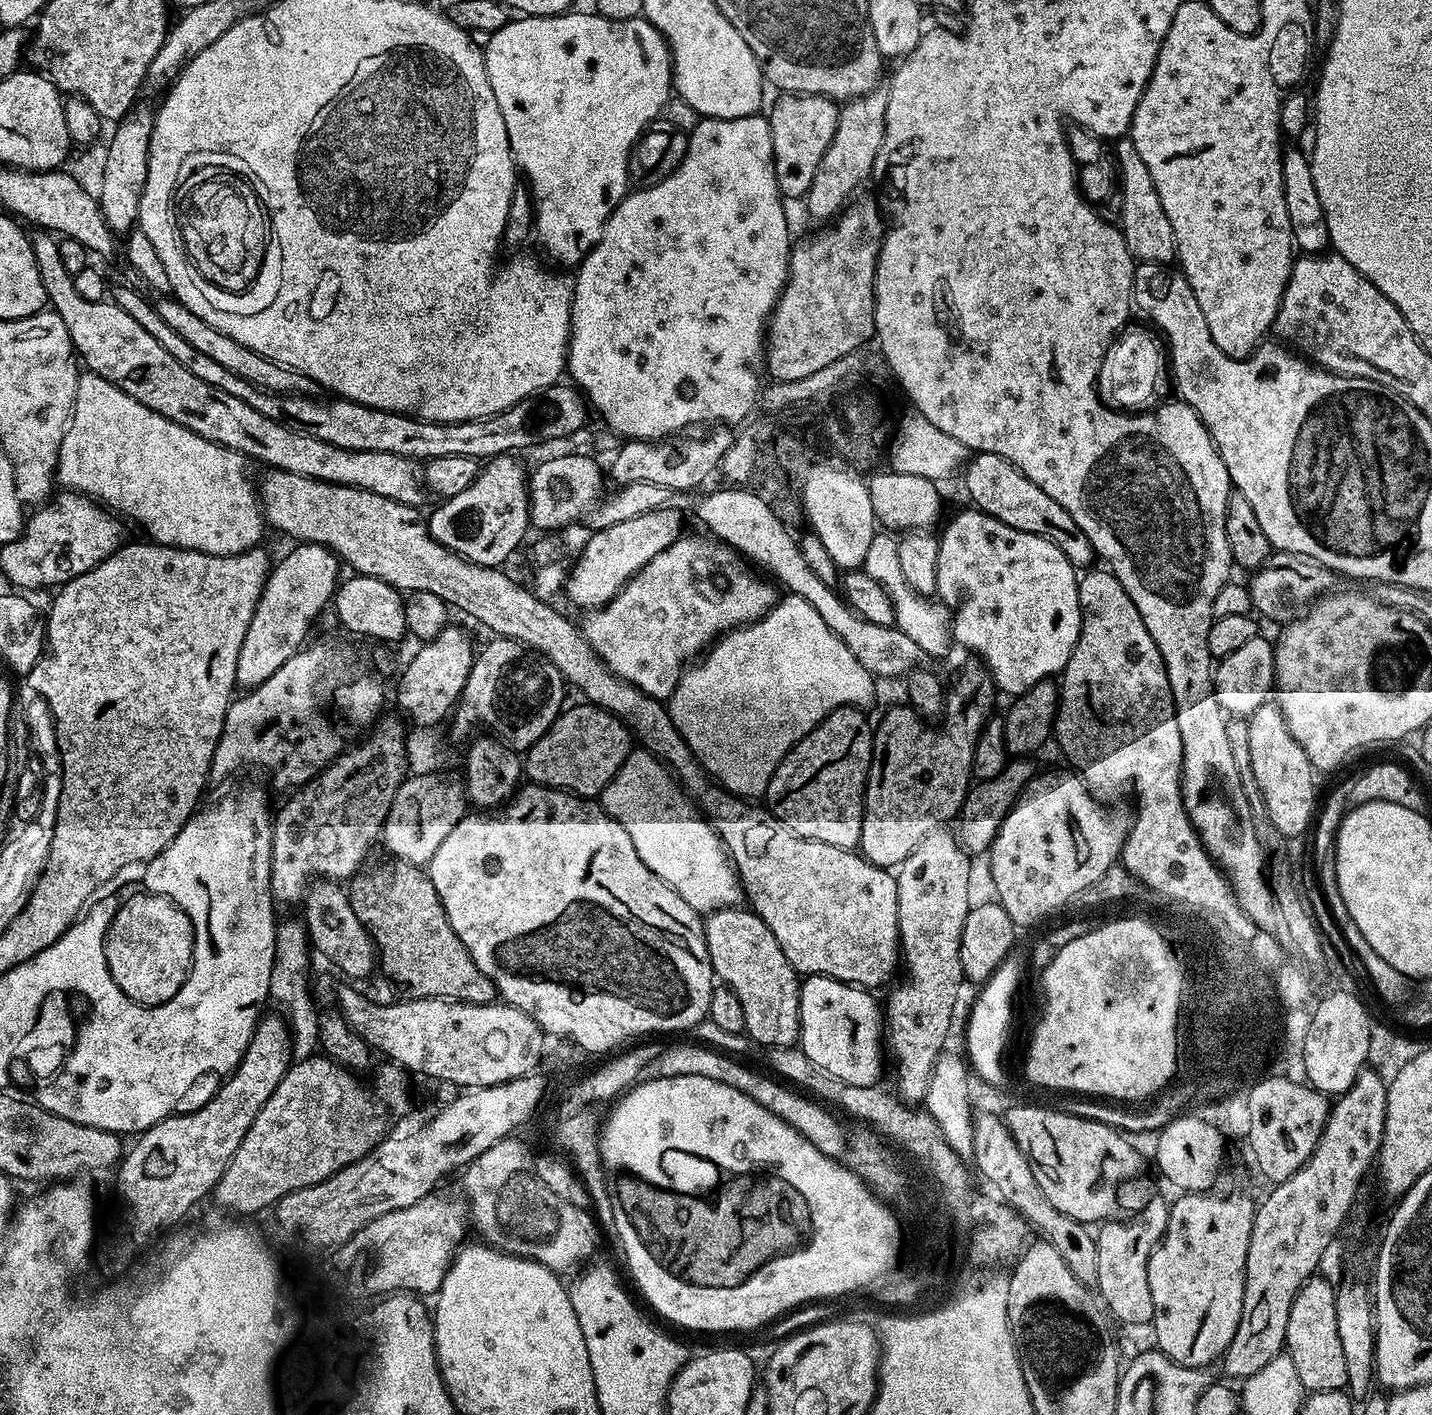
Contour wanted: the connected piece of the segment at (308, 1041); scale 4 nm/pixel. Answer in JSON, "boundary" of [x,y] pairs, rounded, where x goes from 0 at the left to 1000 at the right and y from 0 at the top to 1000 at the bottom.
{"boundary":[[[196,651],[193,654],[192,664],[192,678],[189,688],[188,706],[196,710],[198,719],[201,722],[202,729],[204,731],[204,746],[206,748],[212,748],[219,746],[223,740],[223,722],[223,714],[221,715],[219,708],[216,704],[215,694],[215,673],[216,666],[214,658],[209,652]]]}

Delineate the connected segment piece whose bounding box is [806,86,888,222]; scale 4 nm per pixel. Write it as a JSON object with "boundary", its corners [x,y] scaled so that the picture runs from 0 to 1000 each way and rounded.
{"boundary":[[[612,61],[600,71],[591,71],[587,76],[582,98],[580,98],[580,103],[577,103],[577,109],[574,109],[574,114],[571,114],[568,129],[566,129],[566,134],[563,139],[565,151],[568,155],[573,155],[570,157],[578,157],[586,153],[593,142],[598,138],[598,132],[606,124],[608,125],[610,124],[613,106],[616,106],[616,100],[619,98],[619,74],[620,62]]]}

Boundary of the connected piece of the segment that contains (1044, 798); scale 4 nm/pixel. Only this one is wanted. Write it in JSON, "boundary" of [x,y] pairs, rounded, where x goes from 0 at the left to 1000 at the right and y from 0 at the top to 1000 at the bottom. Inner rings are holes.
{"boundary":[[[736,546],[723,548],[703,575],[692,599],[689,603],[690,613],[693,616],[693,625],[696,627],[695,635],[705,646],[710,655],[715,656],[737,644],[749,635],[764,626],[784,603],[786,592],[788,591],[789,578],[788,575],[775,575],[772,569],[762,562],[757,552],[752,546]]]}

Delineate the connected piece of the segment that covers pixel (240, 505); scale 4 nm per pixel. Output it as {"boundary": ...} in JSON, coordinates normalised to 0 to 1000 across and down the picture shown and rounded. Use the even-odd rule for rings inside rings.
{"boundary":[[[59,262],[53,270],[53,286],[50,288],[50,295],[48,297],[47,302],[45,303],[45,309],[42,313],[42,323],[39,327],[39,339],[45,346],[56,348],[59,351],[64,351],[65,353],[78,360],[82,365],[86,366],[87,368],[89,368],[88,367],[93,367],[103,378],[101,380],[107,384],[115,384],[119,387],[129,387],[150,393],[166,393],[167,390],[170,390],[172,387],[179,387],[182,384],[182,378],[184,377],[184,373],[186,374],[179,346],[173,340],[173,336],[170,334],[170,328],[172,328],[171,323],[168,322],[167,319],[155,316],[152,313],[148,313],[144,310],[130,304],[130,301],[105,290],[105,287],[99,287],[99,284],[91,281],[91,278],[88,278],[74,267]]]}

